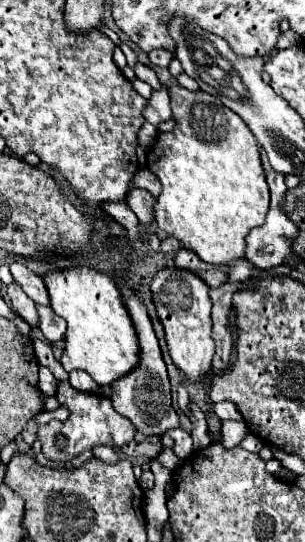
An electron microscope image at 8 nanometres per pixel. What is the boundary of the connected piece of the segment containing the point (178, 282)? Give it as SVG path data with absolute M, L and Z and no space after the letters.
M166 267L156 273L150 289L156 303L156 311L166 329L166 341L174 365L188 381L202 383L206 375L212 371L212 357L214 357L212 317L210 317L212 303L208 297L210 287L198 275L190 275L190 271Z

